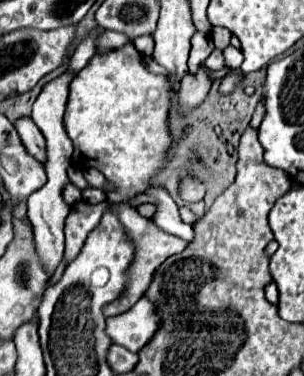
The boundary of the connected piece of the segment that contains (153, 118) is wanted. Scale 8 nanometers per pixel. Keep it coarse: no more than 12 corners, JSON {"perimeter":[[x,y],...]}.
{"perimeter":[[133,43],[69,87],[73,165],[109,203],[143,193],[169,147],[167,77]]}

